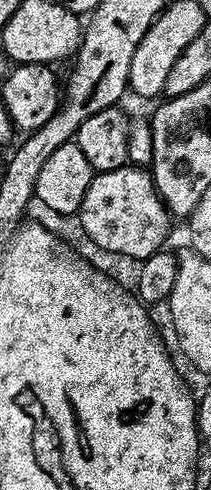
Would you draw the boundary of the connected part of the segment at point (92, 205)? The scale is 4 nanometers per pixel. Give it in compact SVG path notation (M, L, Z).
M131 167L95 175L89 190L85 190L85 202L81 202L77 220L83 223L84 234L97 247L116 252L119 256L132 256L135 262L142 262L166 245L163 243L171 232L173 217L155 189L155 177L151 172L146 167Z

